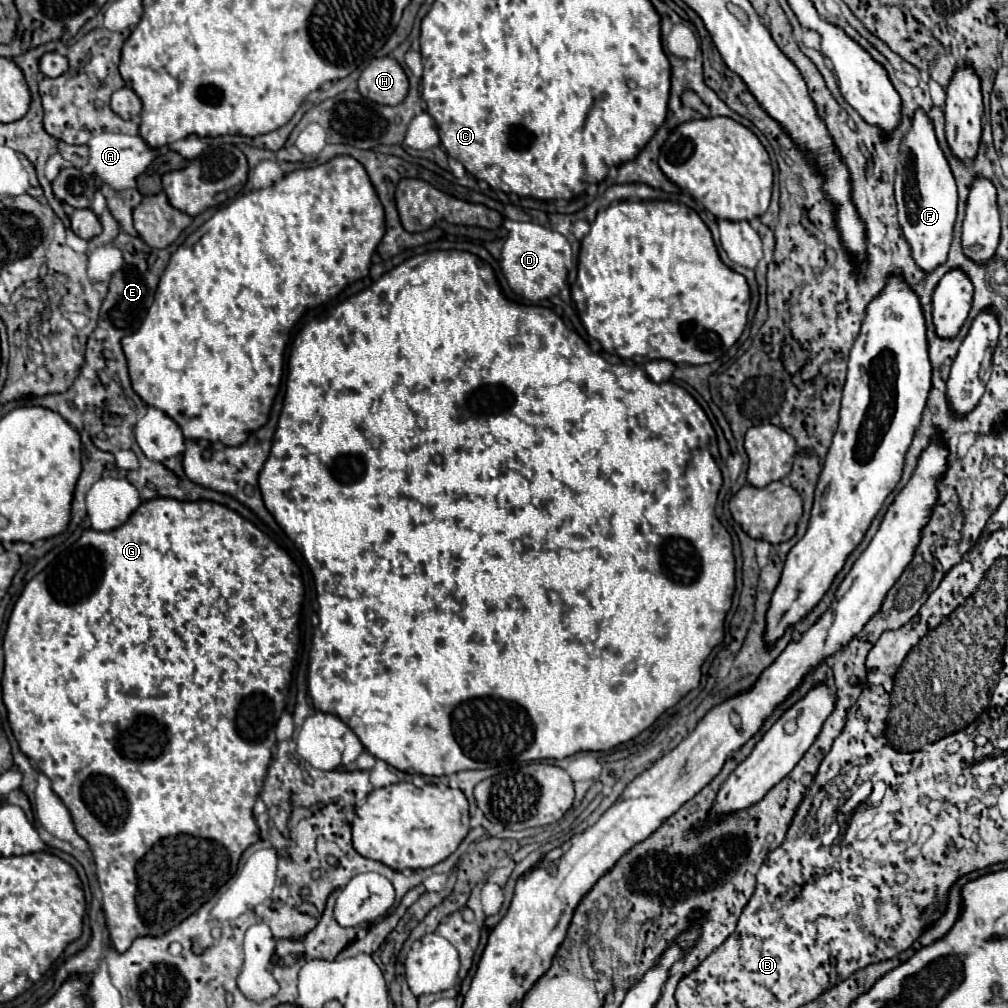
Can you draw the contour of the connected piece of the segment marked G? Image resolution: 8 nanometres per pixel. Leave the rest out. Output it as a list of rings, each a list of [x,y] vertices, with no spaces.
[[[153,498],[143,502],[131,518],[115,530],[85,530],[69,550],[69,556],[41,570],[15,602],[3,640],[5,674],[1,686],[9,726],[21,752],[51,780],[51,788],[69,808],[77,832],[89,842],[95,856],[99,888],[103,892],[101,902],[107,928],[117,950],[125,952],[133,938],[141,934],[165,934],[169,926],[177,926],[193,914],[237,872],[237,862],[245,848],[259,840],[253,804],[271,762],[271,748],[277,744],[275,724],[285,708],[299,646],[297,624],[301,600],[303,584],[297,578],[293,560],[255,524],[217,502]]]

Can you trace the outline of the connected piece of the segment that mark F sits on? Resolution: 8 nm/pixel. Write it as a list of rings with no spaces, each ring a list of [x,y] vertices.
[[[917,108],[911,118],[911,128],[901,140],[899,164],[895,176],[895,200],[899,210],[899,224],[907,242],[911,244],[913,258],[923,270],[933,270],[945,262],[953,224],[957,214],[957,186],[949,162],[937,142],[933,120],[923,108]]]

